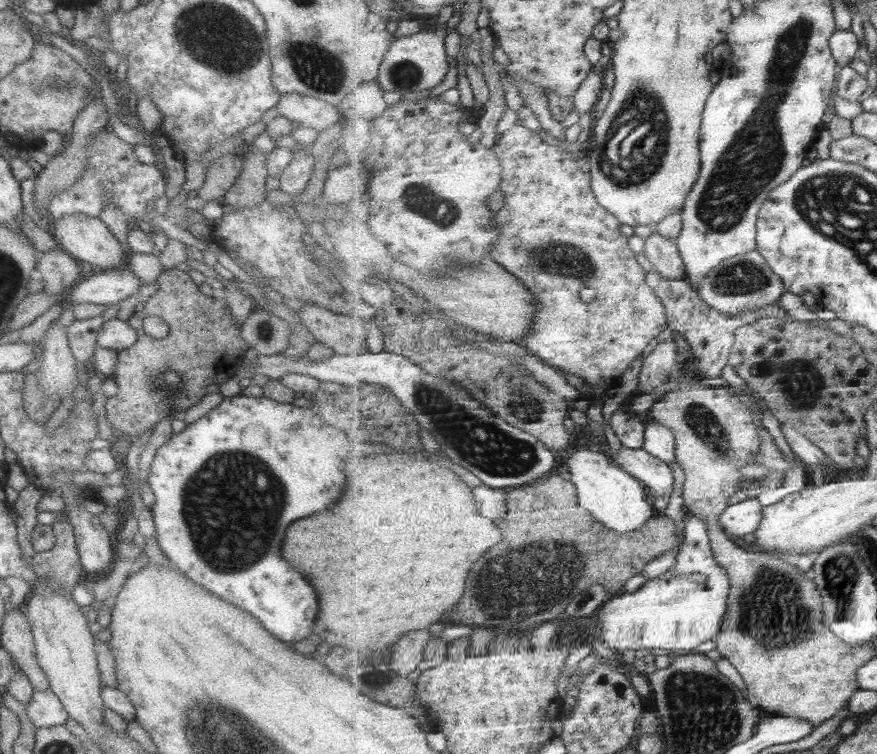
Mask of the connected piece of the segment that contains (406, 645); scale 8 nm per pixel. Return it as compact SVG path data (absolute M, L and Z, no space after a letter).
M430 628L408 632L391 648L390 668L400 676L408 676L423 668L429 642L434 638Z

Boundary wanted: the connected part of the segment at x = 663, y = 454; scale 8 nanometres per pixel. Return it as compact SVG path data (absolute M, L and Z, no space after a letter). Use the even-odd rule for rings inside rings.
M658 420L648 422L644 448L650 454L655 455L656 458L660 458L660 460L664 460L670 465L678 459L677 438L674 430L670 426L658 422Z

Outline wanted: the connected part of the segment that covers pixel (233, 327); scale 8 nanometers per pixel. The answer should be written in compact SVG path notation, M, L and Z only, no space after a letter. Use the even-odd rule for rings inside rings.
M185 267L170 270L161 275L161 291L146 300L144 310L134 312L127 323L140 336L140 342L146 342L146 352L134 344L131 348L123 349L117 357L117 365L112 375L118 385L118 393L106 399L106 410L109 422L117 434L130 436L136 440L140 434L153 428L169 415L182 416L190 406L198 404L206 396L208 384L222 384L238 374L238 365L243 362L246 351L249 350L241 338L241 324L232 315L226 300L200 295L199 286L189 276ZM147 316L160 316L169 326L169 335L164 339L150 338L142 332L142 319Z

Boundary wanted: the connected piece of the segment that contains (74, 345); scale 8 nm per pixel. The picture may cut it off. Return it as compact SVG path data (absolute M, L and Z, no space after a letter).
M102 315L94 318L78 319L67 328L69 348L80 367L87 362L92 365L98 330L105 320Z

